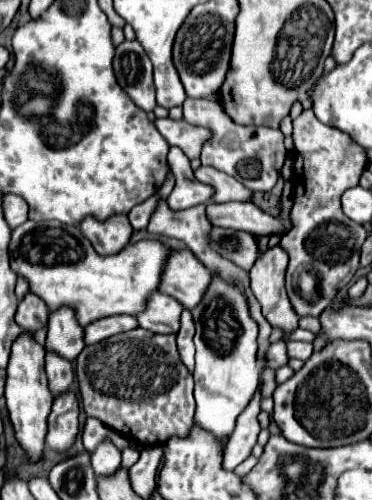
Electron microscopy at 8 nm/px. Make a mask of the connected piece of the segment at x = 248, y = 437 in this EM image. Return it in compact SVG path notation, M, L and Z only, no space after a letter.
M260 388L256 390L256 394L252 396L250 404L246 406L246 410L238 416L236 428L230 436L230 442L226 446L224 452L224 470L234 470L240 462L244 462L250 454L252 454L252 446L256 444L258 432L260 432L260 422L258 422L258 414L260 410L260 402L264 400Z

